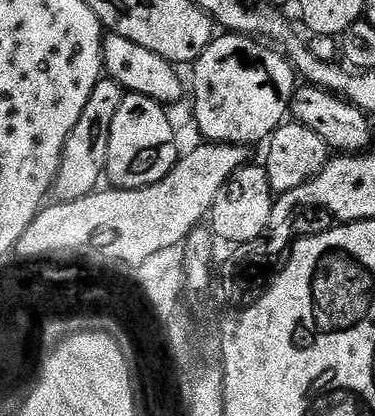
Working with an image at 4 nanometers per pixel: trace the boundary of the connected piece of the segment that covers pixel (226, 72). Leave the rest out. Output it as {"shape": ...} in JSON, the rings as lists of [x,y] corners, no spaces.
{"shape":[[[224,32],[214,37],[190,71],[192,71],[190,98],[195,103],[201,136],[209,143],[253,144],[252,142],[260,141],[263,143],[271,138],[277,128],[284,125],[290,114],[292,95],[298,89],[298,75],[293,70],[291,62],[279,49],[255,38],[246,38],[242,34],[231,32]]]}

